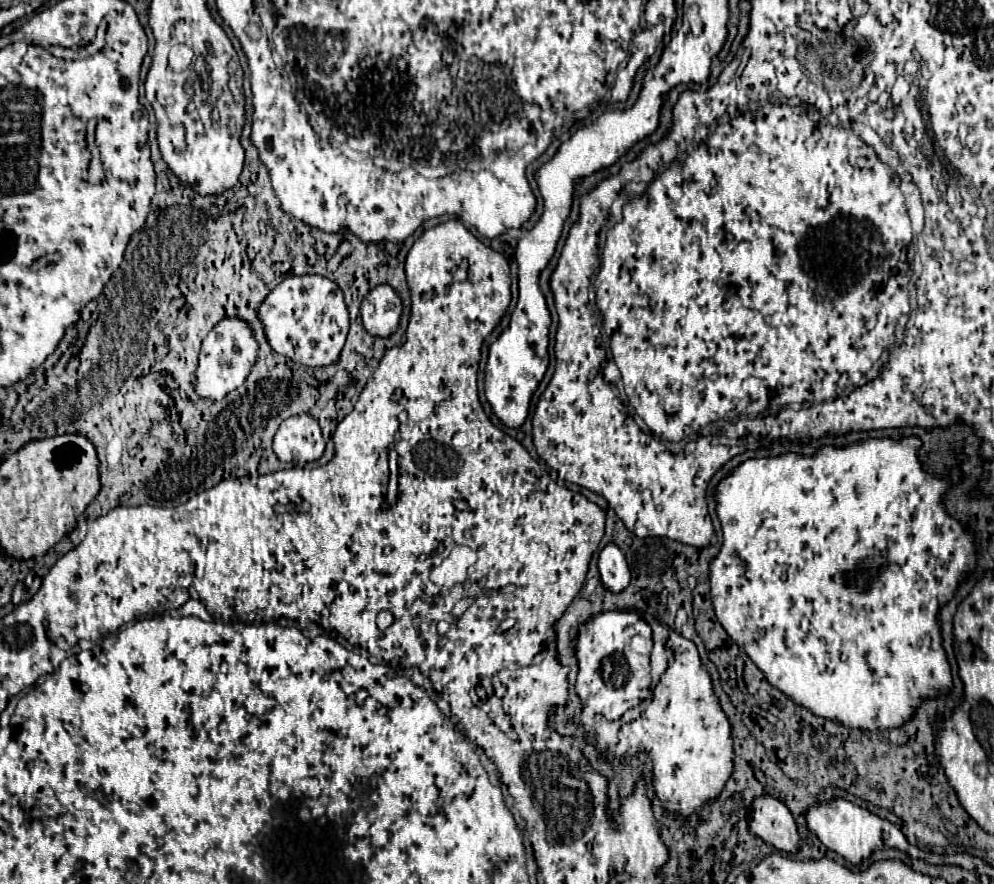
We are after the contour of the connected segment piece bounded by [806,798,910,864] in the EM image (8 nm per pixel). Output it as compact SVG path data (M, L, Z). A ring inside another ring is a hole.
M832 798L832 800L826 800L826 802L816 802L814 806L808 808L806 822L808 822L810 832L814 832L826 848L844 856L852 864L858 864L862 858L870 856L874 850L878 850L882 846L902 848L906 852L910 850L910 844L908 844L908 840L902 834L899 826L882 820L880 816L876 816L876 814L868 812L866 808L860 808L860 806L856 806L856 804L852 804L844 798ZM884 830L890 832L890 838L886 840L886 844L882 840Z

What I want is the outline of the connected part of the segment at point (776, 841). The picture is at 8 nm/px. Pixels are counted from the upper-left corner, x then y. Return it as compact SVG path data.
M760 796L752 802L748 830L766 844L784 852L796 852L800 842L790 810L784 802L772 796Z

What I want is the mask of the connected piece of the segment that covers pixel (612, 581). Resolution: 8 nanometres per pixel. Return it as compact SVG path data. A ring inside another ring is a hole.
M608 544L598 558L598 570L604 588L610 592L622 592L630 584L630 568L624 554L616 544Z

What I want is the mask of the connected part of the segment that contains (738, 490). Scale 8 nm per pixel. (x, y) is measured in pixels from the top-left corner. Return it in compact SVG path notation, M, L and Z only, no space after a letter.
M874 438L842 450L826 446L810 458L784 454L778 458L746 460L716 488L716 514L722 522L724 544L720 554L710 562L710 598L718 622L728 632L732 642L746 650L750 660L764 672L766 680L772 686L794 698L796 704L810 708L814 714L832 718L834 722L850 728L876 730L900 726L910 718L920 698L936 696L952 686L950 664L942 648L936 614L940 604L948 602L954 596L962 576L976 566L976 552L972 536L962 530L962 526L954 518L950 518L942 506L942 494L948 482L932 478L922 470L916 458L918 448L918 438L904 438L900 442L890 438Z

